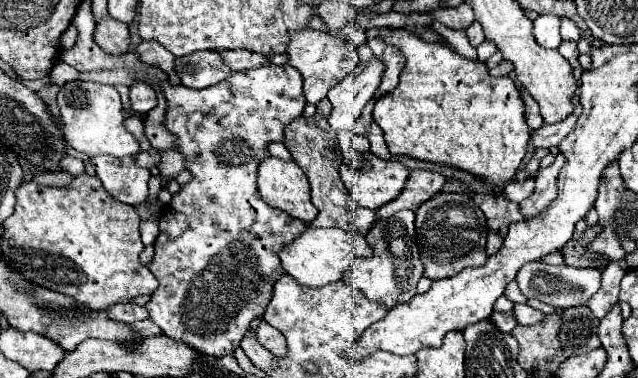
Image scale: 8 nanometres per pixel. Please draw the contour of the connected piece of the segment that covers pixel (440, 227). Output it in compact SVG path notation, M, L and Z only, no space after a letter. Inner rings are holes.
M438 193L416 209L416 243L424 277L444 279L456 275L466 267L480 267L486 263L486 237L488 225L484 213L474 205L470 195L464 193Z

